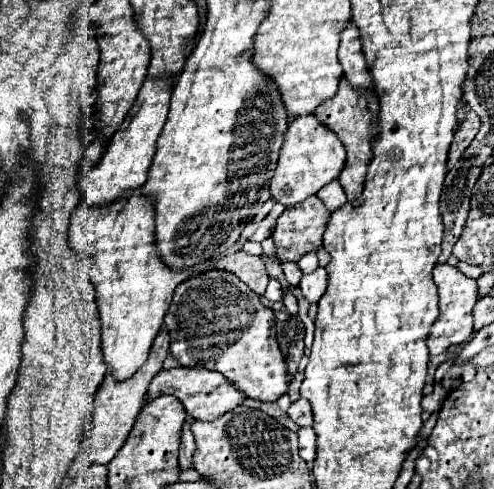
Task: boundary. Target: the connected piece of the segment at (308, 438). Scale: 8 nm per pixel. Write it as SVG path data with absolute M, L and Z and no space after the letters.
M312 427L298 431L298 443L300 443L300 457L310 465L316 457L316 433Z

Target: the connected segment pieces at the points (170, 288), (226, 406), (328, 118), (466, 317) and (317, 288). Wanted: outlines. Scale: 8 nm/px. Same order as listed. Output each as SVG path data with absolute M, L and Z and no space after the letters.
M142 187L122 193L116 201L100 207L80 201L72 213L68 237L70 247L80 257L96 289L104 361L108 371L120 381L132 377L132 373L146 361L152 341L168 313L174 289L188 277L210 269L222 269L238 275L238 279L242 279L258 295L264 295L268 285L268 273L262 257L254 257L244 251L224 255L218 261L204 261L202 265L182 271L164 265L158 257L158 249L154 247L154 199L146 197Z
M174 367L174 369L162 369L154 381L148 387L148 401L152 401L158 395L174 395L182 401L186 413L194 417L196 421L214 421L216 417L228 413L230 409L242 405L246 399L234 385L226 383L222 373L218 371L206 371L206 369L190 369L190 367Z
M342 77L336 97L318 105L314 115L318 117L318 121L322 121L322 125L332 129L338 135L338 139L342 141L342 145L346 147L348 159L346 159L346 167L344 167L338 181L340 181L348 201L354 201L354 197L358 197L358 193L362 193L362 185L364 185L364 179L366 179L366 169L368 169L368 163L370 163L370 157L372 157L370 137L374 137L374 129L370 129L370 125L374 125L374 121L378 121L378 99L376 99L374 93L366 93L366 95L358 93L356 89L350 87L346 77Z
M436 265L434 267L434 283L438 285L440 295L440 315L434 321L430 333L428 333L428 349L430 355L440 355L452 345L462 345L472 335L472 307L478 301L478 289L476 279L466 277L458 267L452 265Z
M318 267L314 273L304 275L300 281L300 289L310 303L318 303L326 291L326 269Z

